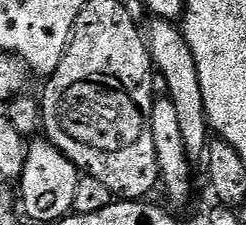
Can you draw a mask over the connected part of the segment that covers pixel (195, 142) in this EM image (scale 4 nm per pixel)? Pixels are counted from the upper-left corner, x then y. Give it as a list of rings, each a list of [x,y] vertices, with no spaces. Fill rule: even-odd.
[[[152,17],[150,21],[147,30],[145,26],[145,41],[151,54],[151,65],[155,73],[165,76],[165,94],[171,99],[173,108],[177,108],[177,124],[181,124],[181,140],[185,140],[188,159],[202,159],[209,145],[209,127],[205,100],[201,96],[201,76],[197,76],[197,60],[193,60],[193,48],[176,23],[157,17]]]

